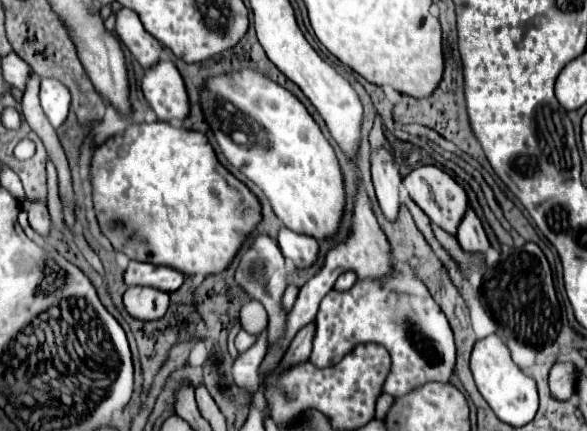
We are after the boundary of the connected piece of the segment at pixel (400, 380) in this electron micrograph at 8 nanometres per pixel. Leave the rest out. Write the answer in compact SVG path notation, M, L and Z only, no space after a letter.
M395 263L393 277L383 281L357 281L357 285L345 293L333 289L323 297L317 313L311 363L317 367L331 367L359 343L377 343L391 353L393 365L383 391L393 397L403 397L431 381L449 383L455 371L451 327L427 287L423 287L409 269L403 269L401 263Z

